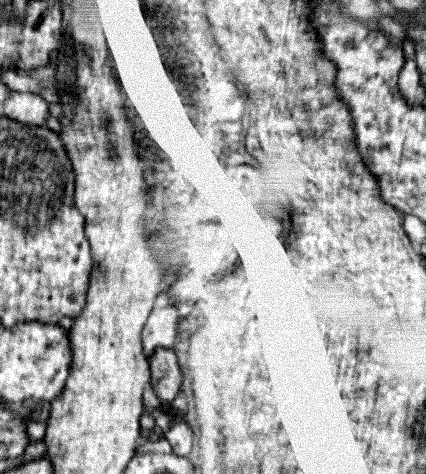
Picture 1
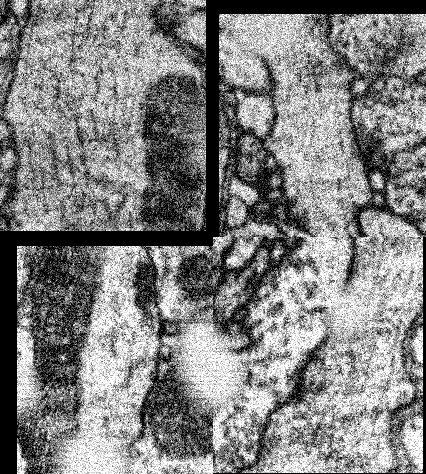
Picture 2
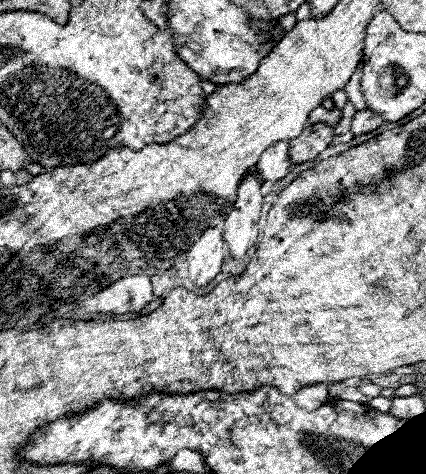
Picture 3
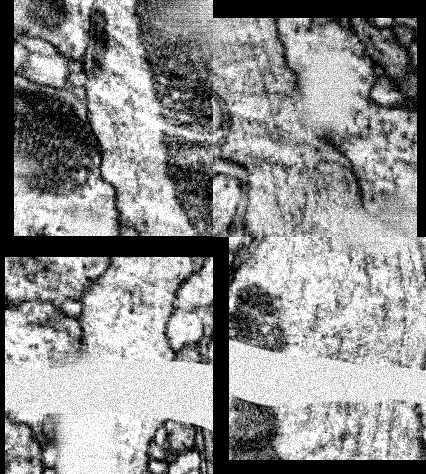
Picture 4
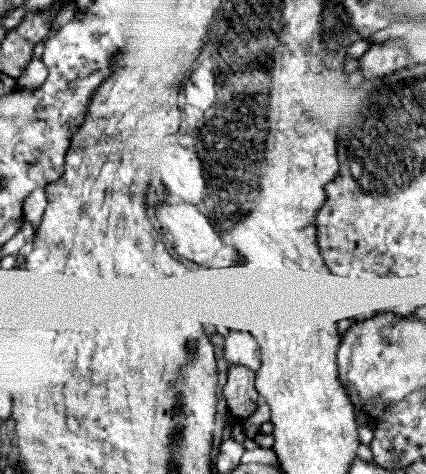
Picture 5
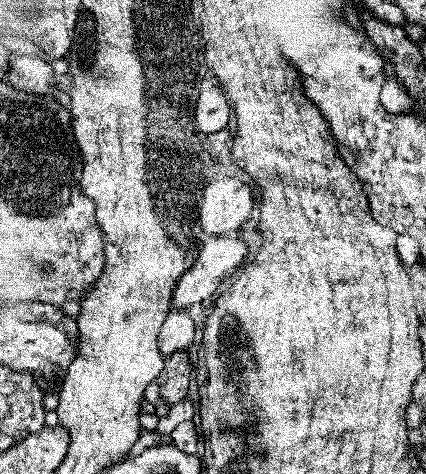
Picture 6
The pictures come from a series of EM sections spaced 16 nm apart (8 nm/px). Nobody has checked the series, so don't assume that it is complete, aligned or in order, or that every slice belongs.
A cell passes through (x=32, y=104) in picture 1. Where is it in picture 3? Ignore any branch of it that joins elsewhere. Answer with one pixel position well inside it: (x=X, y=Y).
(x=9, y=153)

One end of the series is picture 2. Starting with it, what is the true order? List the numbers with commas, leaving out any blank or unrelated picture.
2, 4, 6, 3, 5, 1

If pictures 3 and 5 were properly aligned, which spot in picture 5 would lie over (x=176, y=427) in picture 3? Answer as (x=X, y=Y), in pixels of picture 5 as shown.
(x=69, y=79)

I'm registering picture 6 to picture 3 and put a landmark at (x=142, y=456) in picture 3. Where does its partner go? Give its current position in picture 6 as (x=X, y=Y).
(x=364, y=59)

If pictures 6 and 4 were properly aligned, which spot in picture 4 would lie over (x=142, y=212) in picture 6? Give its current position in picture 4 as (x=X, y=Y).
(x=165, y=201)

